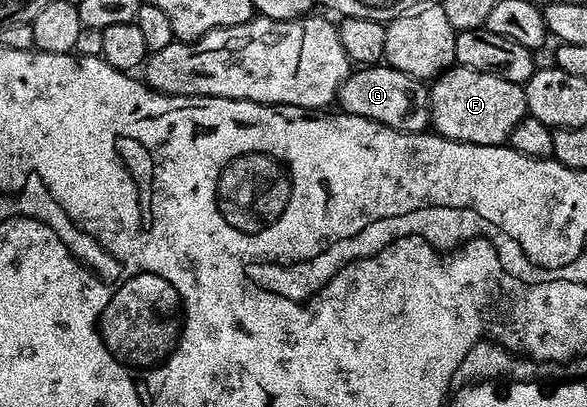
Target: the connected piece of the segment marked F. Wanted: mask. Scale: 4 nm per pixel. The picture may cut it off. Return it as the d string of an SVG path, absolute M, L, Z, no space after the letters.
M452 66L430 81L430 127L447 140L477 146L506 145L517 122L528 115L523 90L524 85L505 82L505 78L497 78L497 74Z

